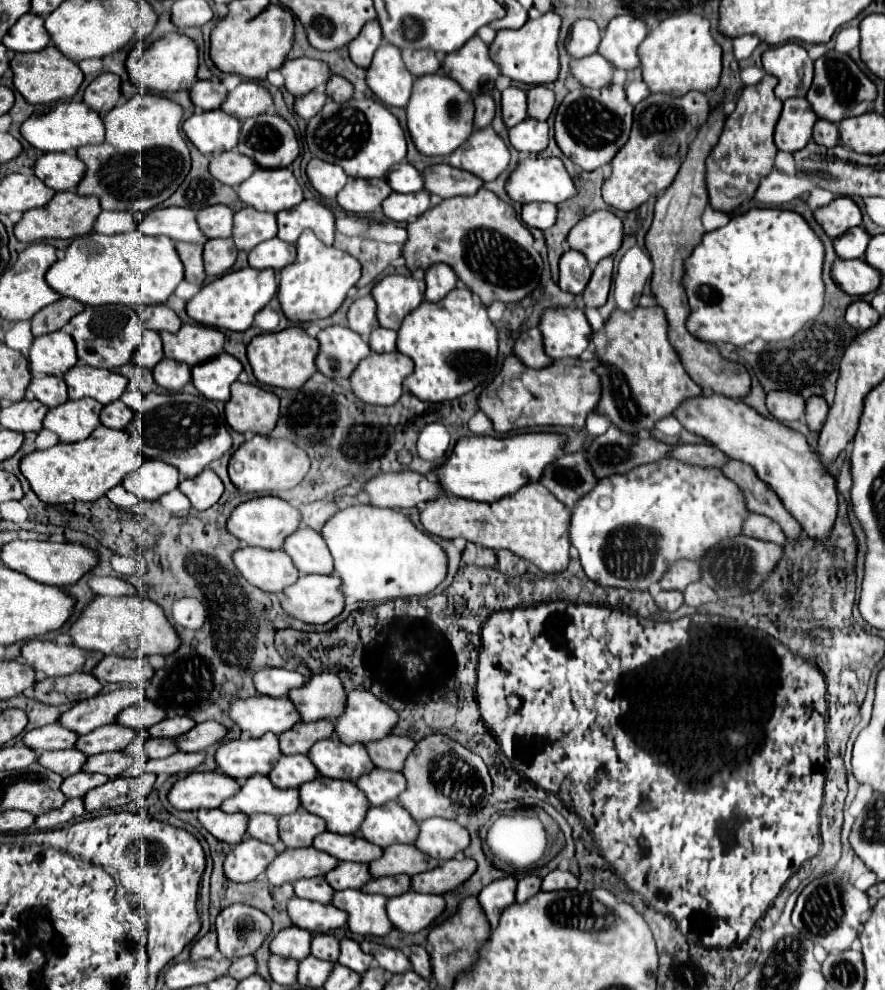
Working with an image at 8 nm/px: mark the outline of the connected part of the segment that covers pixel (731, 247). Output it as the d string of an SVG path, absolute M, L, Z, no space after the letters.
M750 209L734 215L726 227L706 233L684 261L682 287L690 305L688 331L708 343L724 341L736 347L744 347L758 337L764 341L790 339L824 307L822 261L824 245L802 215L786 209Z

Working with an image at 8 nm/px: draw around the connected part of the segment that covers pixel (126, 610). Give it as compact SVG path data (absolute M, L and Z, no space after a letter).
M98 595L80 615L80 619L72 625L70 635L74 645L100 651L104 655L120 655L120 657L150 657L150 655L170 655L180 647L180 637L176 629L166 619L160 605L150 599L134 597L102 597Z

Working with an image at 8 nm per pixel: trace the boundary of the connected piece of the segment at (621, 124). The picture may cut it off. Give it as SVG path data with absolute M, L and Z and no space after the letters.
M608 85L602 89L580 87L570 91L556 109L554 139L562 153L584 171L594 171L612 161L612 157L626 145L632 127L632 109L622 85Z

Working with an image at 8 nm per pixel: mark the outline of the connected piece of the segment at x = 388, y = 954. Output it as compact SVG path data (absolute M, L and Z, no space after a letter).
M364 941L362 943L362 949L366 953L370 953L376 963L388 971L388 973L404 973L404 971L410 971L412 965L410 965L410 959L404 955L404 951L400 949L392 949L392 947L384 947L384 945L378 945L374 941Z

